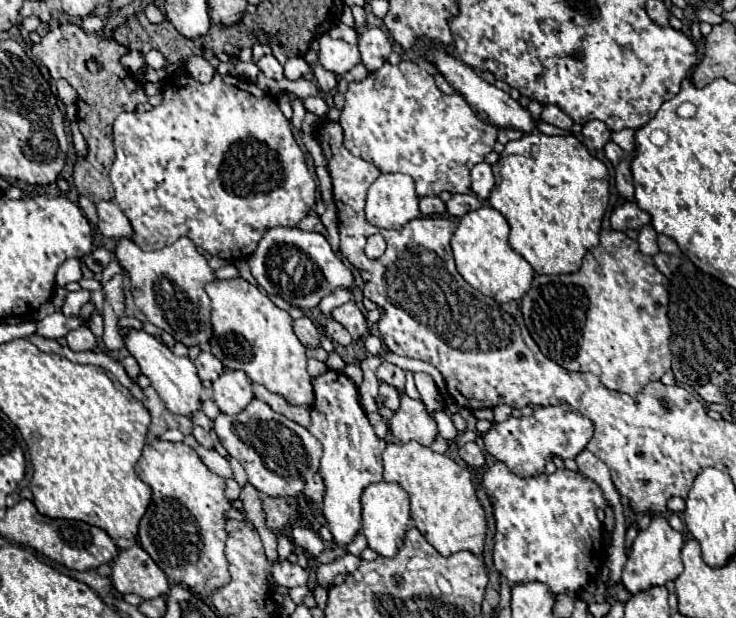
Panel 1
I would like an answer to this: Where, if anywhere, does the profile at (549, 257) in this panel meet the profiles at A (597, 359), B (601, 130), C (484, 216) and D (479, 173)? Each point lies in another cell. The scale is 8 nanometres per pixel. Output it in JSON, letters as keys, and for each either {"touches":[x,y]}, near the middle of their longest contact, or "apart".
{"A":{"touches":[581,261]},"B":{"touches":[584,144]},"C":{"touches":[508,236]},"D":{"touches":[493,185]}}

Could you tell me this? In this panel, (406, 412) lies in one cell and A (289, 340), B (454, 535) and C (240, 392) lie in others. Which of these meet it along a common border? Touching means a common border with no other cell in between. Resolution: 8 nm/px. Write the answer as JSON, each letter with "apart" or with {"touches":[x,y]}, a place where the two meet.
{"A":"apart","B":{"touches":[414,441]},"C":"apart"}

